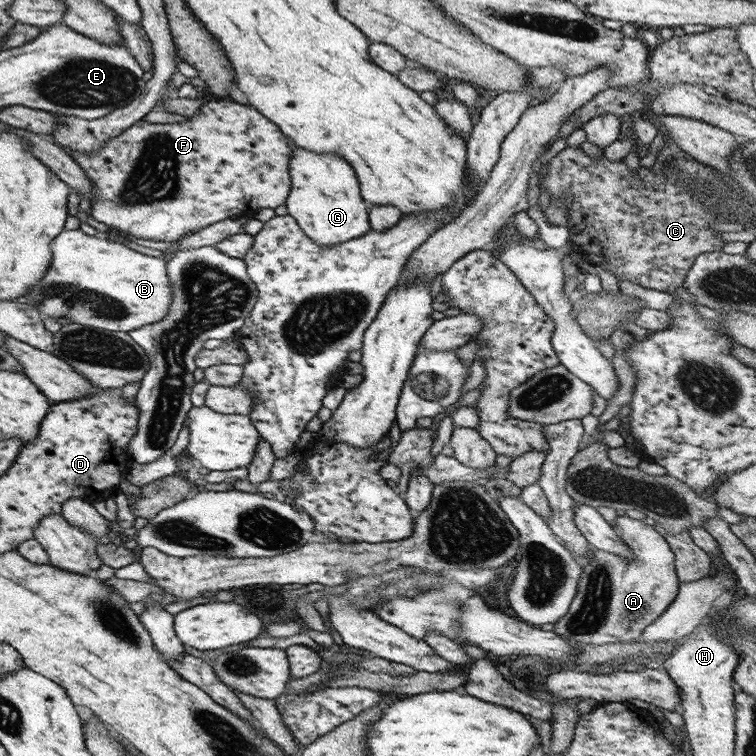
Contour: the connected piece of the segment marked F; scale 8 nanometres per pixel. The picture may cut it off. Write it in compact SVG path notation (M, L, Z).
M221 98L206 99L204 105L200 105L198 112L188 117L186 121L177 123L156 124L142 121L136 121L132 126L124 129L121 134L114 136L114 139L104 143L102 150L90 151L84 153L80 151L72 151L70 147L62 148L66 151L86 172L86 176L90 178L90 182L94 184L91 198L91 215L102 224L108 227L116 228L136 236L136 238L144 238L144 240L164 240L164 242L172 242L182 238L188 232L196 232L199 228L203 229L211 224L226 218L248 218L252 219L256 216L261 208L278 208L281 204L285 204L291 189L290 171L288 171L288 162L292 156L292 144L286 138L271 120L268 120L261 112L248 105L237 103L236 101L226 101Z

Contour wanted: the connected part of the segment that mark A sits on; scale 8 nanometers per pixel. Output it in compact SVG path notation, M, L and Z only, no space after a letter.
M628 515L617 516L615 521L617 528L622 530L618 537L634 551L636 558L632 562L626 562L626 558L622 556L594 548L594 556L582 562L578 592L568 612L558 620L553 630L555 634L568 638L572 643L602 646L610 642L636 641L678 595L680 582L675 572L675 556L664 536L654 526L645 524L642 520L632 519Z

